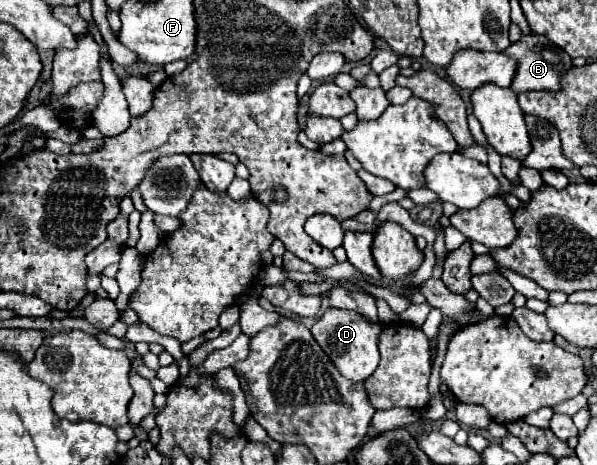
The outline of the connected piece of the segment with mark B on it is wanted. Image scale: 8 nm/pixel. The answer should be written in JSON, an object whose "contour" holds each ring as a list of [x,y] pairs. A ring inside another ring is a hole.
{"contour":[[[522,34],[522,38],[514,42],[504,54],[516,60],[516,76],[510,86],[516,94],[526,90],[560,90],[560,76],[572,68],[572,58],[540,34]]]}

